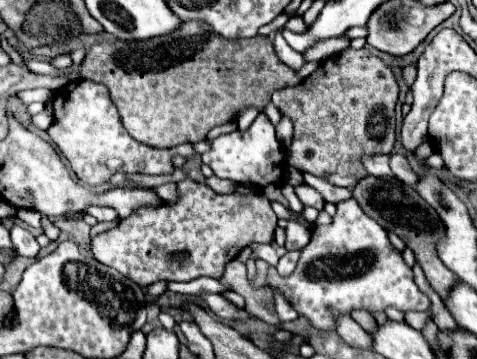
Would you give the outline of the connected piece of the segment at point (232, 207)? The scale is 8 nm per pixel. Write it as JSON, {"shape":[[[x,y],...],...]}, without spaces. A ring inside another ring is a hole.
{"shape":[[[192,180],[178,182],[178,192],[180,200],[176,204],[166,202],[158,208],[140,208],[120,220],[118,228],[92,238],[90,250],[94,258],[146,288],[158,280],[188,282],[198,276],[218,278],[226,262],[236,258],[244,246],[250,242],[270,242],[274,236],[278,218],[264,194],[242,196],[234,192],[224,196]],[[176,252],[188,252],[188,260],[172,260]]]}

